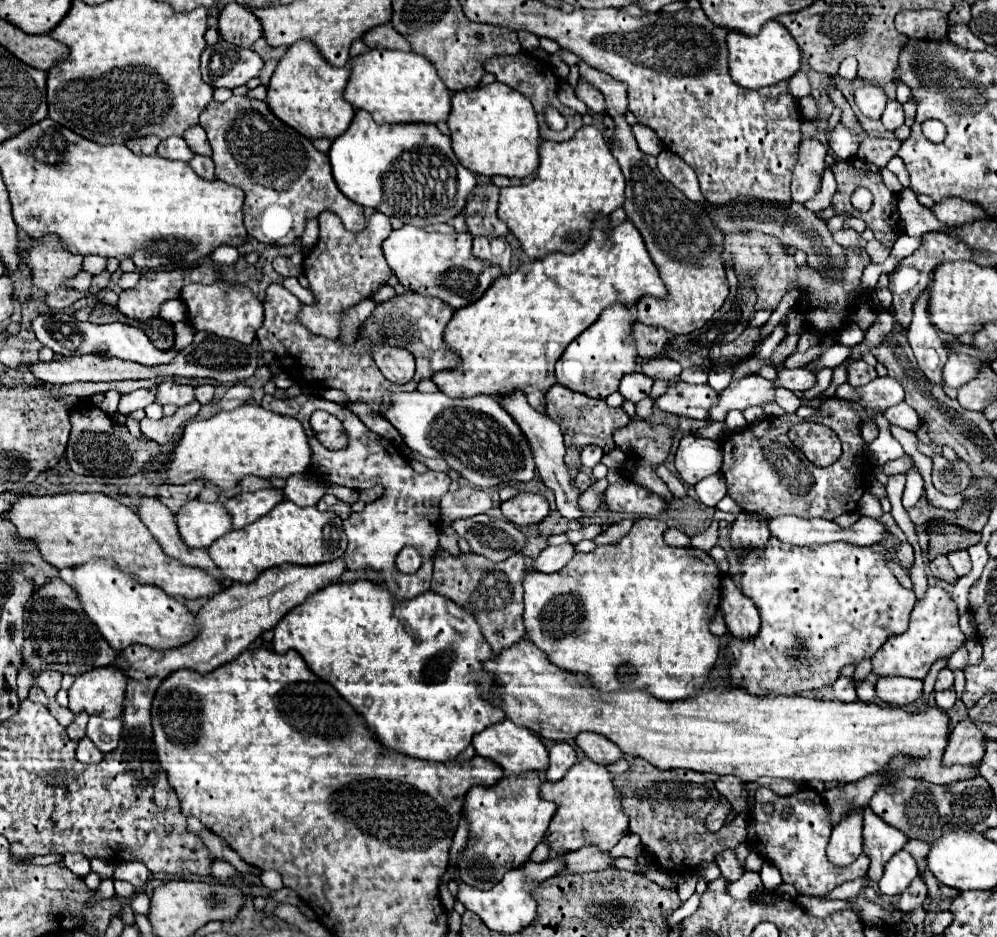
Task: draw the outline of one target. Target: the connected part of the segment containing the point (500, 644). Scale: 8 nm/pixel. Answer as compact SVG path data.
M439 550L435 554L435 570L431 580L431 590L435 594L441 594L449 600L453 600L457 606L469 610L477 624L481 626L481 632L485 640L489 642L493 652L499 652L505 646L511 646L525 638L525 626L523 626L523 572L527 570L523 554L513 554L507 560L491 562L479 554L467 552L453 556L447 550Z

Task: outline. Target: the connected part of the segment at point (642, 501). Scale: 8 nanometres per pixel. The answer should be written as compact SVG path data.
M619 482L611 484L605 494L603 502L613 512L625 512L625 514L645 514L655 518L659 512L665 510L665 500L651 494L647 488L639 488L633 482Z

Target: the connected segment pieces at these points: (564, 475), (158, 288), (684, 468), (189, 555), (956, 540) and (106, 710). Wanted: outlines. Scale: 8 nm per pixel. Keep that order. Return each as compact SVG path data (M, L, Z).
M515 390L515 392L511 392L509 396L505 396L505 394L503 394L503 396L497 396L497 400L499 400L499 404L517 420L519 428L523 428L523 434L531 440L531 448L533 448L533 452L535 452L535 464L537 464L537 470L539 470L539 474L541 474L541 480L555 492L557 512L559 512L563 518L567 518L567 520L577 520L577 518L581 518L581 512L579 512L579 508L577 508L577 504L575 504L575 500L579 498L579 492L575 492L573 478L571 478L567 466L563 464L565 446L563 446L563 434L561 434L559 424L557 424L551 416L547 416L545 412L535 410L535 408L527 402L527 398L525 398L525 394L523 394L521 390Z
M203 264L191 270L173 272L147 272L141 276L135 288L123 290L119 294L117 308L121 314L133 320L149 320L157 316L159 304L169 298L179 298L179 292L189 282L215 282L217 276L211 266Z
M687 434L681 438L681 444L675 452L675 466L683 482L697 484L699 480L717 474L721 468L721 444L715 440L695 438Z
M141 496L139 504L137 504L137 516L151 530L151 534L157 538L157 542L163 546L163 550L169 556L177 558L181 564L203 568L219 580L223 578L219 568L209 558L207 550L195 550L183 542L177 522L175 522L175 516L169 512L169 508L163 506L163 502L159 498Z
M945 520L929 522L927 534L929 534L927 560L933 560L939 554L949 554L953 550L967 550L969 546L981 540L981 534L967 532L957 524L947 524Z
M101 666L89 672L83 672L75 678L73 686L69 688L69 710L75 712L89 712L89 714L109 714L109 718L119 718L123 712L123 698L125 698L125 674L117 666Z

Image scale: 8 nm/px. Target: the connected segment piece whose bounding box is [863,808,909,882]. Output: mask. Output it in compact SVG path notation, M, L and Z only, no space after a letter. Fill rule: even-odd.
M865 808L865 822L863 822L863 852L871 858L871 866L867 876L875 882L883 876L885 864L891 860L893 854L903 850L907 844L907 836L889 824L883 824L879 816L875 816L869 808Z

